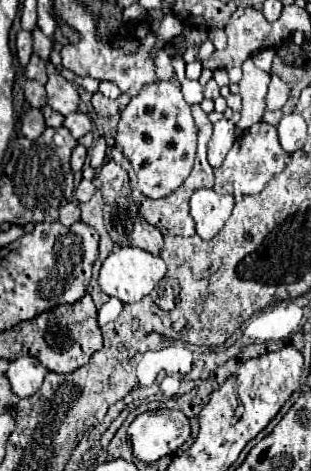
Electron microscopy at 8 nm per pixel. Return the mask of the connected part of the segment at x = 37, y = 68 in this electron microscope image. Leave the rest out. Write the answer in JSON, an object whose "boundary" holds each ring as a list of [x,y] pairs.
{"boundary":[[[33,53],[31,59],[29,59],[29,65],[25,67],[25,77],[27,79],[35,79],[39,83],[45,83],[47,81],[47,75],[45,75],[45,61]]]}

